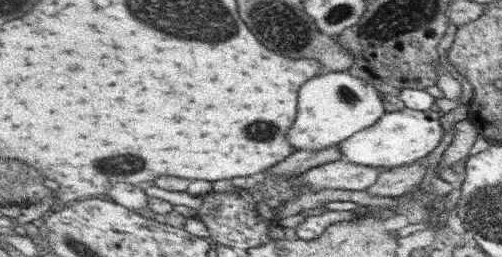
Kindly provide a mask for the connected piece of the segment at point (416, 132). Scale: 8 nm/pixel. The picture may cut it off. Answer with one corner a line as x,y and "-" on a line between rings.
404,108
403,111
388,111
373,127
360,131
341,144
344,158
359,166
402,169
429,157
445,139
441,125
442,112
417,111

